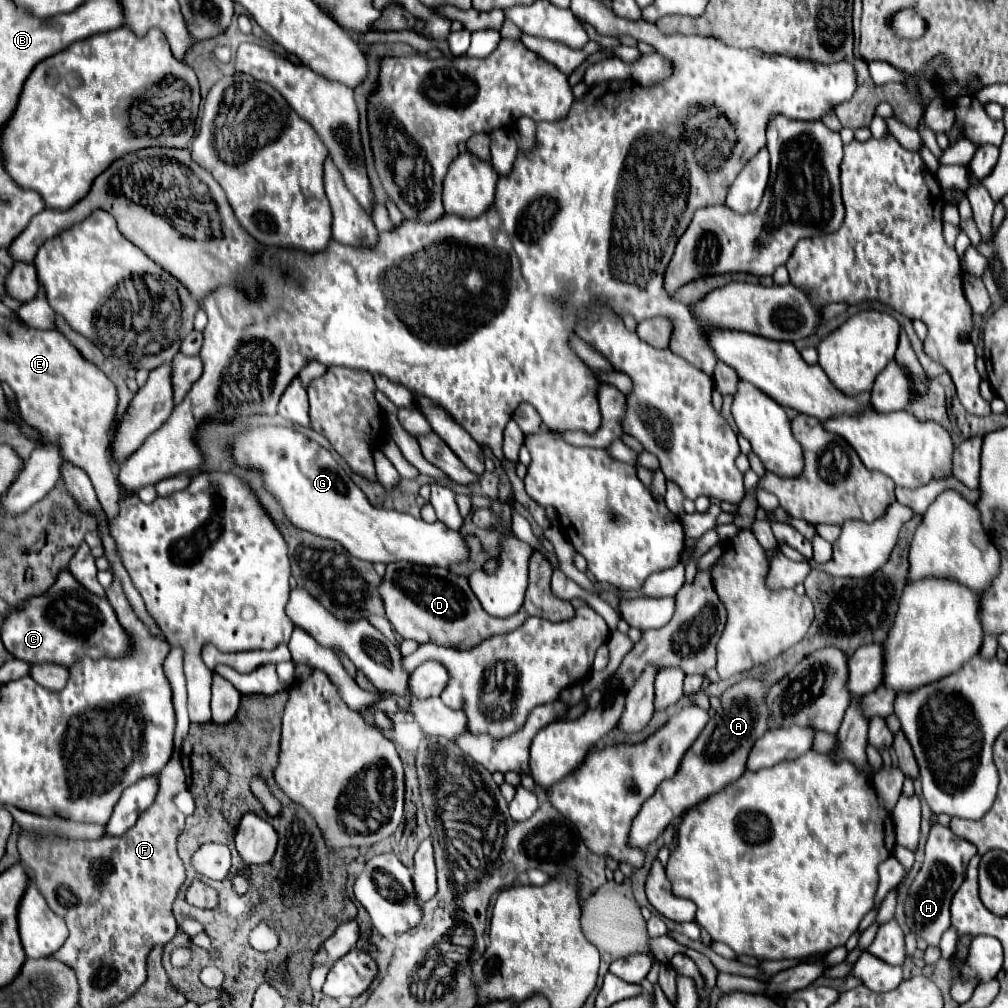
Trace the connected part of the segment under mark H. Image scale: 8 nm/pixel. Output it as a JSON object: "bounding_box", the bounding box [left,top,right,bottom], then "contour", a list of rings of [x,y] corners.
{"bounding_box":[905,824,977,946],"contour":[[[933,824],[927,844],[925,844],[925,860],[915,876],[915,880],[909,886],[909,896],[905,902],[905,916],[907,922],[911,922],[911,928],[921,936],[929,946],[939,946],[939,940],[943,932],[951,926],[949,922],[949,904],[951,896],[963,882],[967,864],[967,858],[973,858],[977,854],[977,848],[969,840],[961,840],[957,834],[951,832],[949,826]]]}

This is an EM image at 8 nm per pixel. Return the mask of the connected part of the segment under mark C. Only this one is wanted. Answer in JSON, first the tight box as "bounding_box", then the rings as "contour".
{"bounding_box":[1,570,133,666],"contour":[[[67,570],[59,574],[57,582],[43,596],[31,598],[21,610],[7,616],[1,624],[1,636],[15,658],[31,664],[55,662],[71,666],[85,656],[93,660],[123,658],[127,652],[133,652],[133,636],[121,626],[113,606],[105,598],[87,592]]]}

